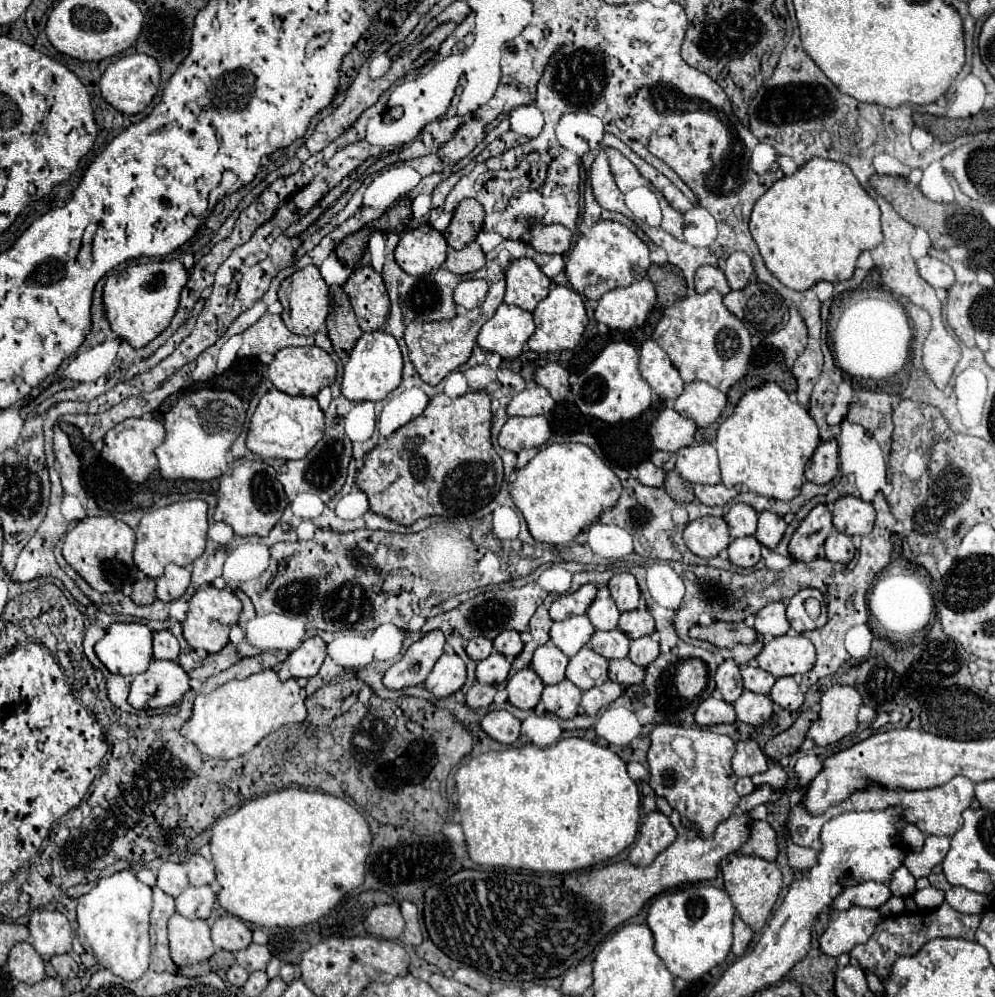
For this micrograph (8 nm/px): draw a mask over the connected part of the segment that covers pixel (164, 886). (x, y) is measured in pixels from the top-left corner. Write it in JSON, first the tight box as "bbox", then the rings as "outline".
{"bbox":[157,863,189,897],"outline":[[[163,863],[159,867],[159,877],[157,877],[157,887],[165,891],[171,897],[179,897],[183,889],[189,887],[185,865],[183,863]]]}

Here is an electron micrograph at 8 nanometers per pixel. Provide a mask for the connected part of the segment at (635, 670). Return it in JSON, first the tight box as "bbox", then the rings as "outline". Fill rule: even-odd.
{"bbox":[609,659,645,687],"outline":[[[629,659],[609,661],[609,679],[615,681],[615,683],[619,683],[619,685],[625,685],[625,687],[637,685],[637,683],[643,683],[645,669],[637,667]]]}

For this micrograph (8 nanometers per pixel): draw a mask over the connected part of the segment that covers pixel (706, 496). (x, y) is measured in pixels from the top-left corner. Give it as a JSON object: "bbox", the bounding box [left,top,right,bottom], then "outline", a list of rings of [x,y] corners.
{"bbox":[695,483,737,507],"outline":[[[697,483],[695,485],[695,497],[703,503],[703,505],[709,505],[709,507],[715,507],[715,505],[725,505],[729,501],[733,501],[737,497],[737,489],[727,489],[723,483],[717,483],[717,485],[701,485]]]}

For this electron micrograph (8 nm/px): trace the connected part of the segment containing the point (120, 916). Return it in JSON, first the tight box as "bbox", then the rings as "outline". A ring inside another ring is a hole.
{"bbox":[77,869,151,981],"outline":[[[125,869],[99,883],[77,903],[79,941],[101,967],[113,971],[125,981],[137,981],[149,965],[149,913],[151,913],[151,887],[141,883],[133,871]]]}

